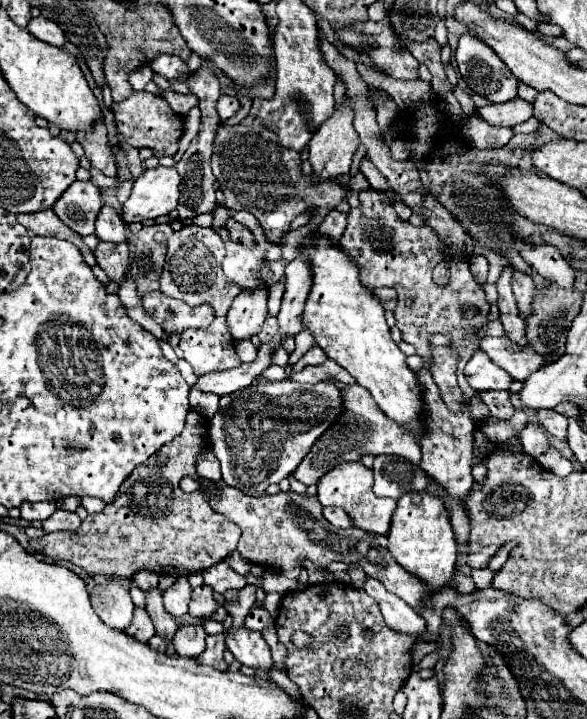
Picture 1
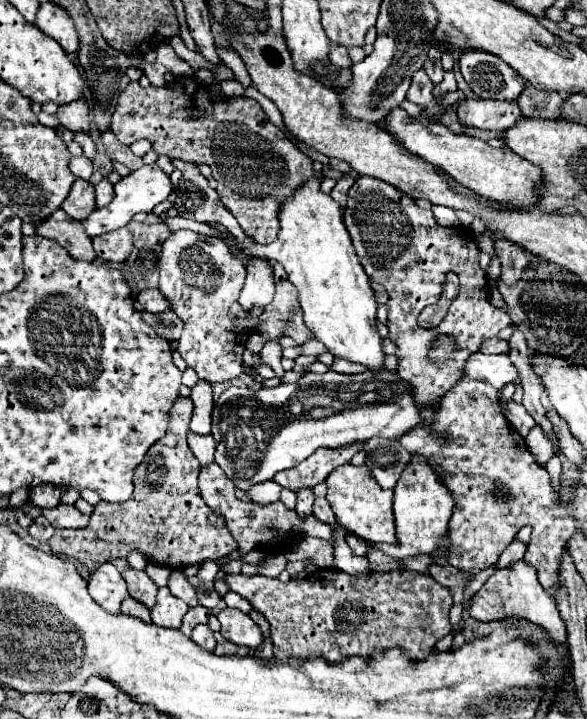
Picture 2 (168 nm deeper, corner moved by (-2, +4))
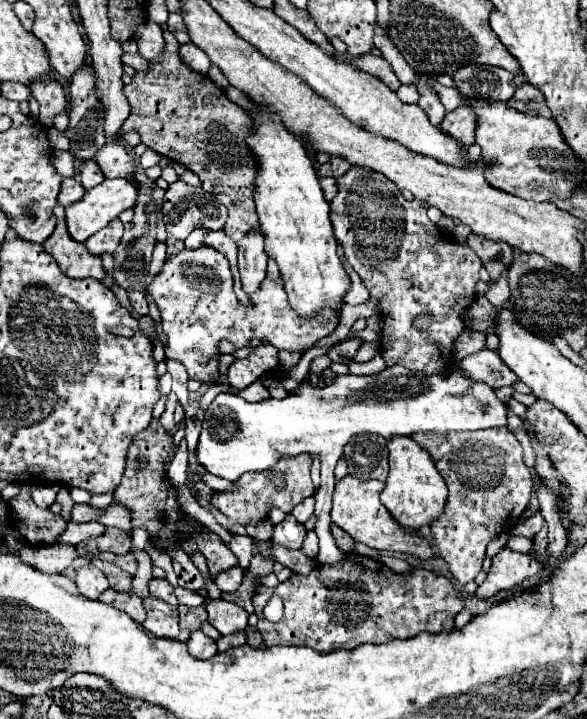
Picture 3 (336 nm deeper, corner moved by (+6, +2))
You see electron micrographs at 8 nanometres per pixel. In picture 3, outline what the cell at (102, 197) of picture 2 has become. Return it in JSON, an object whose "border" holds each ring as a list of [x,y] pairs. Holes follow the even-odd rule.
{"border":[[[89,159],[89,161],[83,163],[83,167],[79,169],[79,177],[81,177],[81,185],[83,185],[87,191],[93,189],[93,187],[97,187],[97,185],[101,185],[101,181],[105,179],[105,177],[101,175],[101,169],[97,167],[97,163],[95,163],[93,159]]]}

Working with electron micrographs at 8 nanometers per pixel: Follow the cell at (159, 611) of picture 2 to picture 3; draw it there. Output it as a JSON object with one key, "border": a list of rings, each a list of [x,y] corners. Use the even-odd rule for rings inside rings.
{"border":[[[145,597],[143,607],[147,611],[147,619],[143,627],[157,635],[157,637],[171,637],[177,639],[179,635],[179,613],[177,607],[157,599],[157,597]]]}

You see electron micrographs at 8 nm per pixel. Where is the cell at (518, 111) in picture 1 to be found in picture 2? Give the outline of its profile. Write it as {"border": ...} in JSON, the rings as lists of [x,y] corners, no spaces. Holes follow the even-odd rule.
{"border":[[[465,99],[457,107],[457,117],[463,127],[475,127],[485,131],[505,131],[509,125],[521,119],[521,111],[515,101],[499,99]]]}

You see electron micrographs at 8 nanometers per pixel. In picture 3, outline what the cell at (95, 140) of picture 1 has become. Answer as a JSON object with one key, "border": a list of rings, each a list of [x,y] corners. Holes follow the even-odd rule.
{"border":[[[45,77],[41,83],[33,83],[31,91],[33,91],[33,97],[37,99],[37,103],[41,105],[41,113],[37,117],[39,123],[43,127],[53,127],[53,117],[69,109],[69,101],[65,97],[61,83],[51,77],[49,79]]]}

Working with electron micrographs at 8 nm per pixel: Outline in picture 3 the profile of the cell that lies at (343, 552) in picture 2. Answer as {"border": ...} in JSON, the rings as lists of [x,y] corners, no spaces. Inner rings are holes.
{"border":[[[401,365],[387,367],[371,377],[355,377],[355,375],[337,375],[329,385],[313,385],[311,381],[301,381],[297,393],[289,393],[283,399],[263,399],[257,403],[249,403],[233,393],[219,393],[209,409],[205,411],[203,431],[197,445],[197,457],[201,465],[207,467],[209,473],[223,477],[227,481],[237,481],[243,473],[251,471],[267,471],[283,457],[293,457],[301,453],[319,455],[321,459],[321,501],[315,503],[315,533],[319,537],[319,555],[317,563],[339,563],[343,559],[343,551],[337,547],[337,541],[331,533],[331,495],[335,487],[333,469],[337,461],[343,457],[343,447],[355,435],[377,433],[385,439],[393,439],[399,435],[411,435],[417,431],[435,431],[435,433],[451,433],[451,431],[473,431],[473,429],[489,429],[507,425],[507,407],[497,399],[495,391],[485,383],[471,383],[457,367],[439,375],[423,375],[417,371],[409,371]]]}

